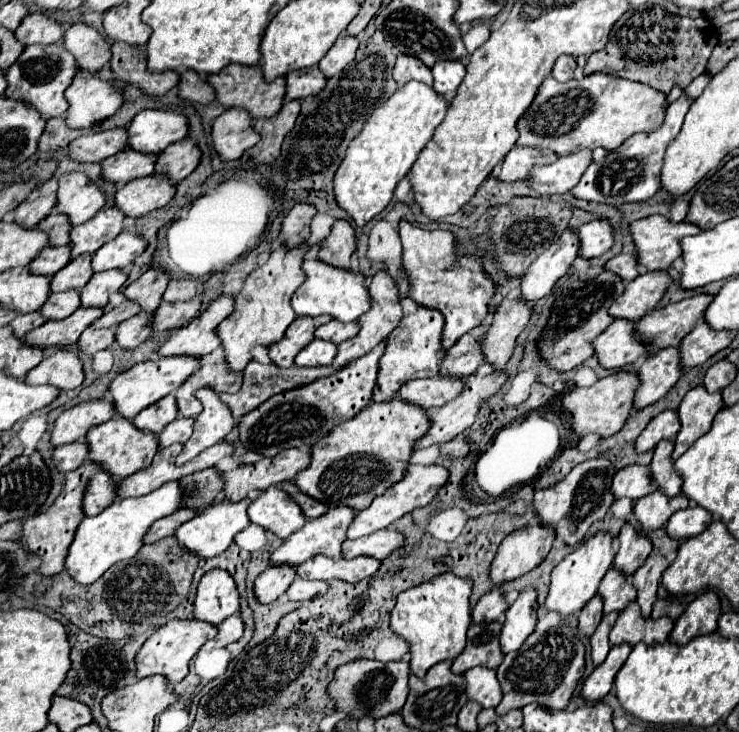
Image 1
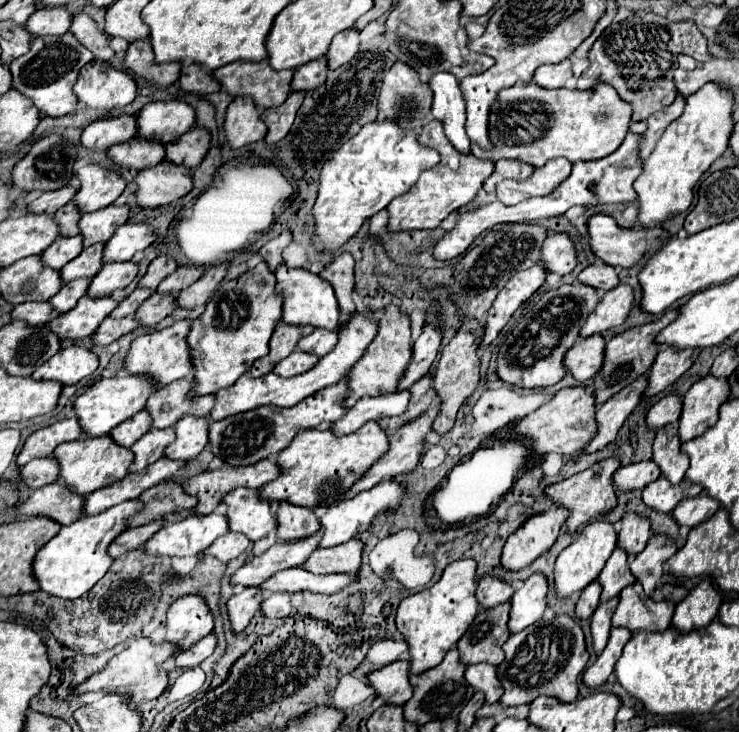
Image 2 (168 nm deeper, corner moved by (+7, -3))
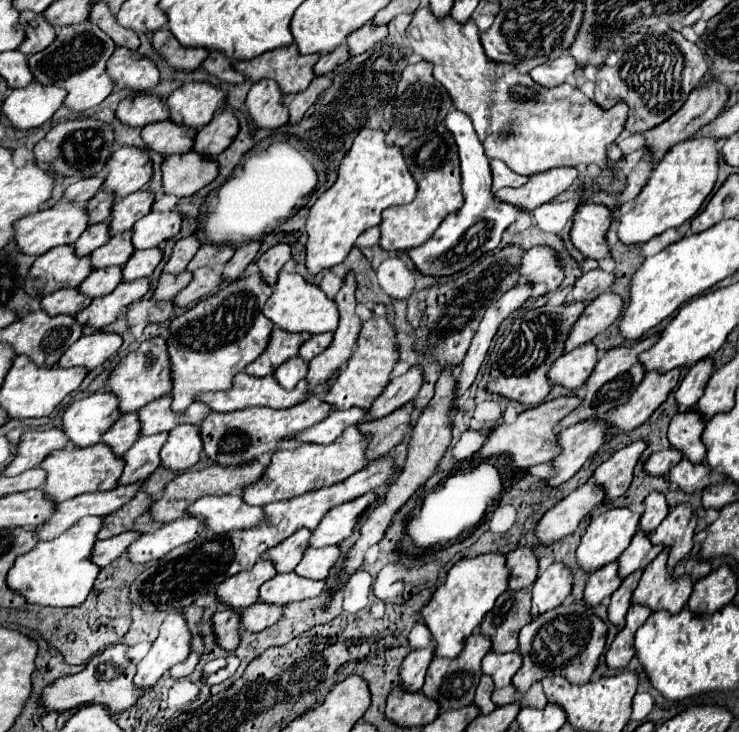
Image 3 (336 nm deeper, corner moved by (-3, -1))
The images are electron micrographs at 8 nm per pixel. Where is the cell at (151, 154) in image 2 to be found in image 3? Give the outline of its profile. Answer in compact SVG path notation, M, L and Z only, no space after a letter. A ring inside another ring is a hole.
M170 120L148 124L142 128L142 140L146 142L146 148L152 152L158 152L162 156L172 154L184 154L192 150L196 130L178 126Z

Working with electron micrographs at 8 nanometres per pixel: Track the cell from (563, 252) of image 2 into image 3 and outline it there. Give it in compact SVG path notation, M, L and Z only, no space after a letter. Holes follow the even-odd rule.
M534 246L524 254L520 274L532 284L546 282L548 290L556 290L564 280L564 266L550 246Z

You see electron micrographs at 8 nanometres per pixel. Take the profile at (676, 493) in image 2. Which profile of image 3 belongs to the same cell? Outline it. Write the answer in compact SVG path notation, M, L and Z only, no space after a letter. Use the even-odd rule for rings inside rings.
M682 458L682 462L678 462L672 470L670 470L670 486L672 488L680 488L686 494L692 492L700 492L702 488L712 484L712 472L708 468L708 464L698 464L692 466L686 458Z

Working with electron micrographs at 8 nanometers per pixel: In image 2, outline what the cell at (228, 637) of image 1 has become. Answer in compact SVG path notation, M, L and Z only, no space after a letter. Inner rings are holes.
M212 634L204 636L202 642L198 642L194 648L190 648L190 652L180 652L174 658L176 668L194 668L194 666L198 666L204 658L208 658L214 652L214 646L216 646L216 638Z

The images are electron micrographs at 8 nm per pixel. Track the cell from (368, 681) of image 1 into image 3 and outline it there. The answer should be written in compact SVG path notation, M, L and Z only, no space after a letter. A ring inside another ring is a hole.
M422 648L422 650L412 650L402 666L400 666L400 682L404 690L408 692L420 692L424 686L424 676L430 660L434 658L434 648Z

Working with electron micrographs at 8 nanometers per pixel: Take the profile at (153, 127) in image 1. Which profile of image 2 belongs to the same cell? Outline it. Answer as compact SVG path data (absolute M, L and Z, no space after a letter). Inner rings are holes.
M180 100L150 102L138 114L138 136L154 138L162 144L174 142L196 124L196 112Z

